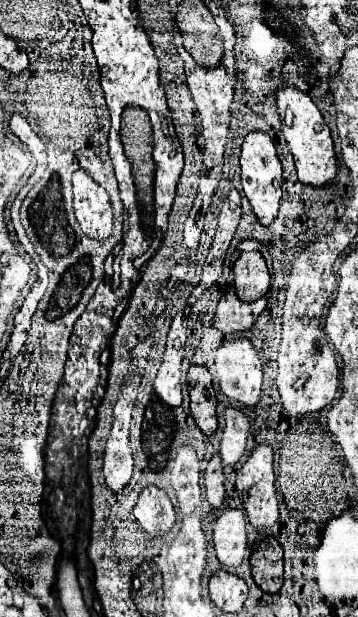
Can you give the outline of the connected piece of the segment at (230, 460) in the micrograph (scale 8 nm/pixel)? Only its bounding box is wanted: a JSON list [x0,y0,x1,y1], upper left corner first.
[219,408,249,466]

